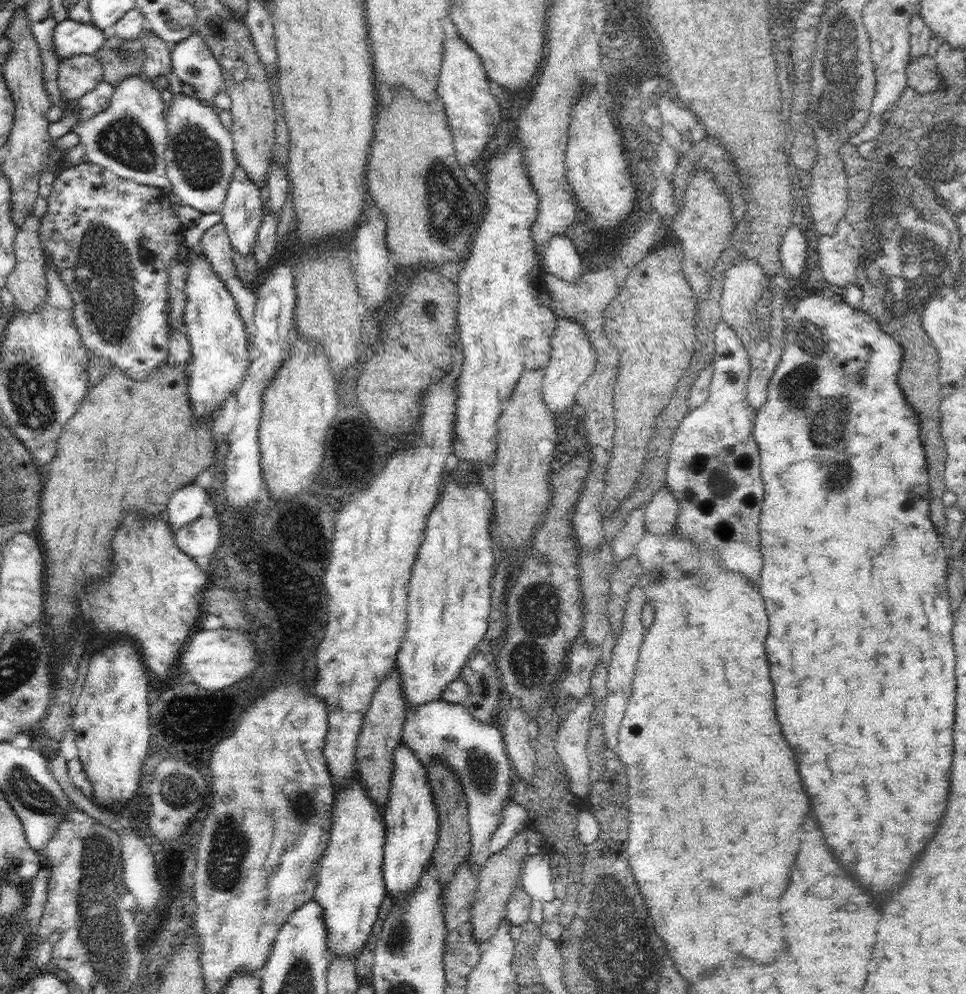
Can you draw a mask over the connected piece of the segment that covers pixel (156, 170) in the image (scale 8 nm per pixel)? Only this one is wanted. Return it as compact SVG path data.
M145 75L130 76L114 86L111 104L91 120L78 121L72 128L80 137L79 146L85 159L106 168L123 179L173 191L165 169L165 153L168 147L166 108L161 89Z

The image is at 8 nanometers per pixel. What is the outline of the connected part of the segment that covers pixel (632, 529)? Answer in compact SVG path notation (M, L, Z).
M636 507L627 515L624 526L615 534L612 540L614 562L628 560L636 551L636 543L640 542L645 531L645 510Z

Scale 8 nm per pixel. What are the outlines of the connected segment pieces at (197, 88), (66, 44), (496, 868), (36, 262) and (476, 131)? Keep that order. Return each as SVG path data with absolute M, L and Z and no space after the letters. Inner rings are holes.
M198 32L171 48L171 66L178 79L189 84L202 100L213 101L225 89L220 62Z
M70 18L58 22L52 34L56 57L62 60L78 54L95 55L104 46L108 33L94 23L84 24Z
M520 831L504 849L492 853L480 869L477 877L476 900L472 904L470 921L472 921L474 939L481 947L484 947L491 936L496 933L502 919L505 918L510 895L516 886L520 886L521 868L528 855L527 835Z
M30 214L16 232L14 242L15 267L6 279L6 287L13 294L14 307L34 313L48 299L48 282L46 280L46 257L40 244L41 219Z
M462 35L454 41L444 39L444 54L438 76L437 94L445 105L448 125L455 143L455 154L459 166L466 170L468 164L482 162L482 153L488 141L494 136L500 123L500 106L490 89L486 69L478 53L464 42Z

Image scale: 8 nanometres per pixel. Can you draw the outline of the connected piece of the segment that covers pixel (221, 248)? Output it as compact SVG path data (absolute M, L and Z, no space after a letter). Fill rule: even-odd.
M218 222L214 227L207 229L200 238L200 249L210 261L212 270L220 277L220 281L226 285L226 281L232 273L237 272L233 258L236 256L230 244L230 239L224 222Z

